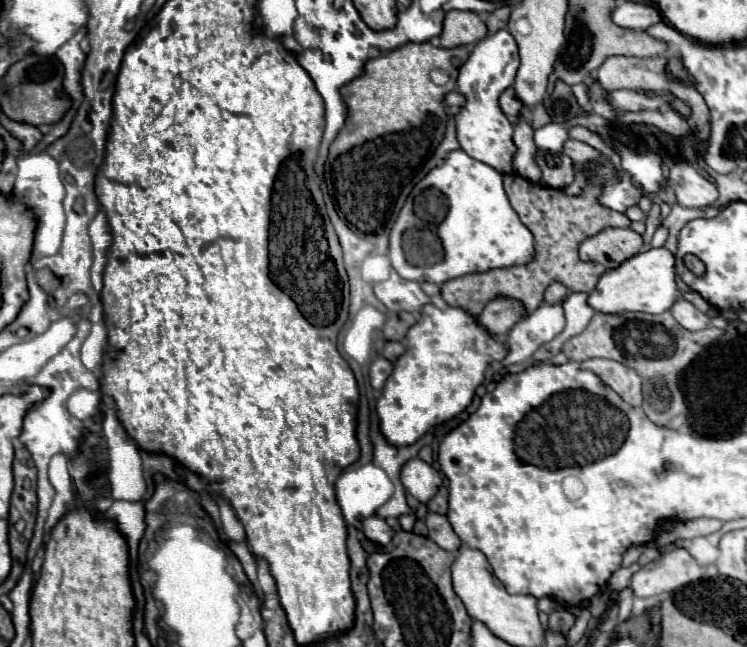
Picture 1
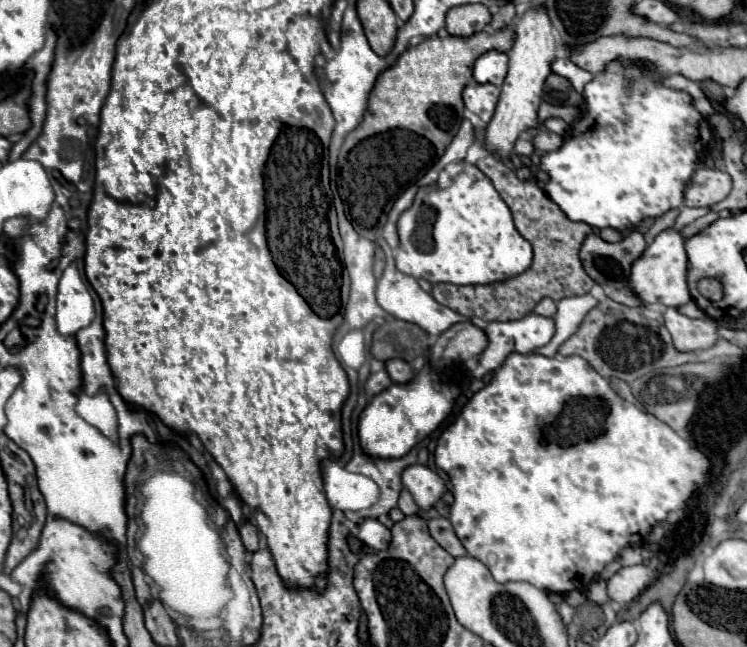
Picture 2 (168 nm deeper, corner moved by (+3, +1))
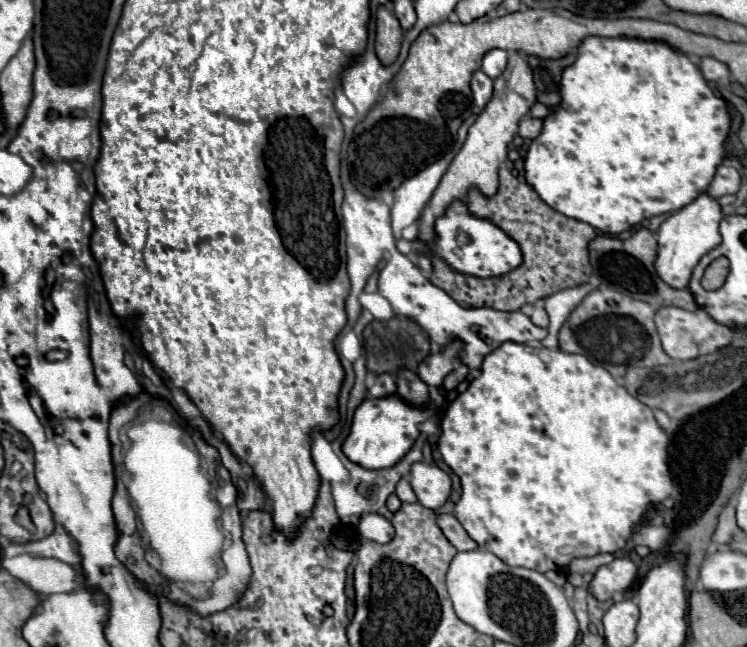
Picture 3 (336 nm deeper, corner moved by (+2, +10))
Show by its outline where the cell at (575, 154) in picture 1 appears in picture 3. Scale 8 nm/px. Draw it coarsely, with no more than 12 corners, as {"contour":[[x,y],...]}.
{"contour":[[532,116],[520,120],[522,138],[536,138],[542,128],[542,120]]}

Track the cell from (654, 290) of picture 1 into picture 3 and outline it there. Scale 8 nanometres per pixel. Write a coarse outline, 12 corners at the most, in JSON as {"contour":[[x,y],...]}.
{"contour":[[702,192],[658,228],[658,276],[686,288],[720,244],[724,218]]}

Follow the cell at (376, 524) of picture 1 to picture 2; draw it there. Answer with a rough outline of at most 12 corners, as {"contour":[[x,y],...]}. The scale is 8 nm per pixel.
{"contour":[[377,519],[359,523],[359,539],[371,549],[387,549],[391,533]]}

